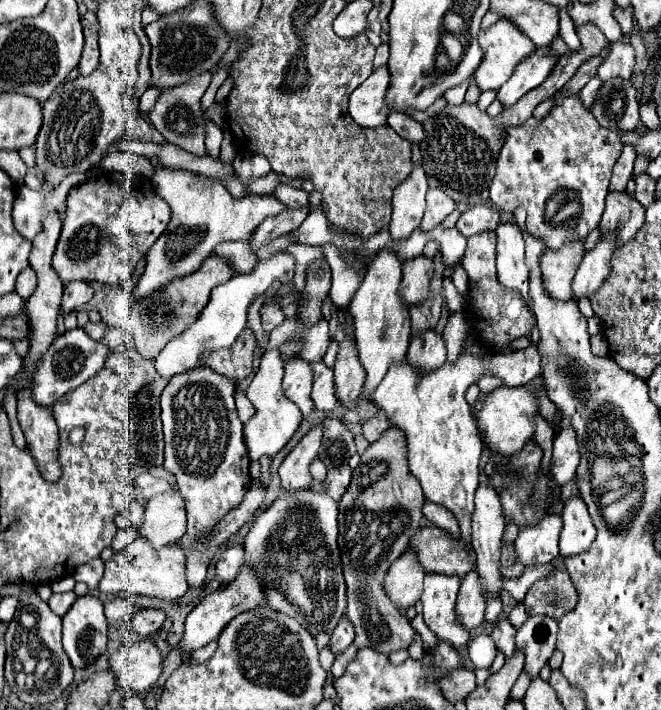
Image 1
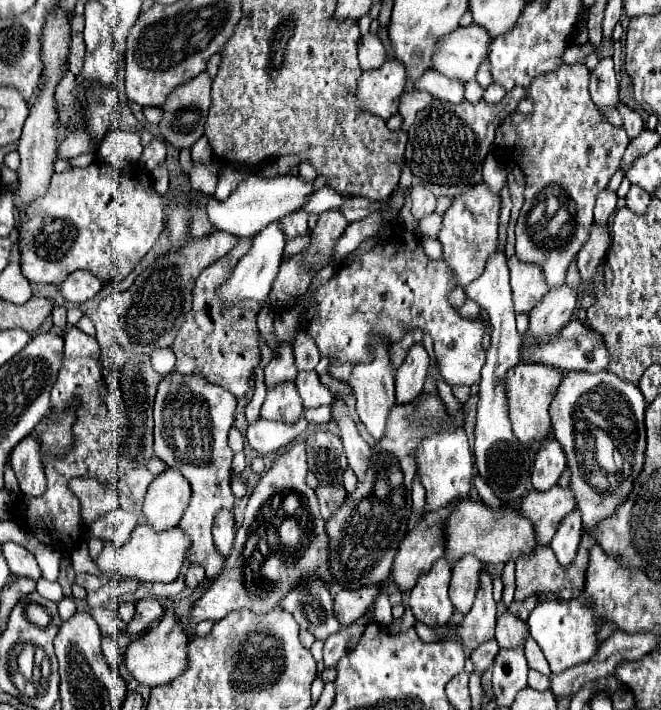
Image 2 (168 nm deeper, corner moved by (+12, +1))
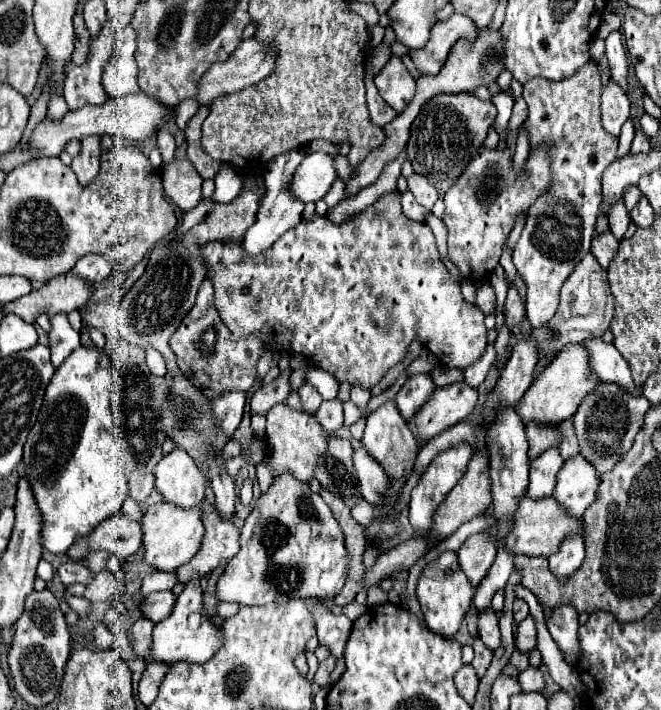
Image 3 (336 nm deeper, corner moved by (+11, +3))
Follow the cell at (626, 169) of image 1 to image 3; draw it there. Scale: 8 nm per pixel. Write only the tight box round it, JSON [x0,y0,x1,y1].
[591,232,619,268]

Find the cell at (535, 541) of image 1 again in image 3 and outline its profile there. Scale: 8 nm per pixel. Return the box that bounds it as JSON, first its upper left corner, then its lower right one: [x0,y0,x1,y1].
[553,454,601,516]

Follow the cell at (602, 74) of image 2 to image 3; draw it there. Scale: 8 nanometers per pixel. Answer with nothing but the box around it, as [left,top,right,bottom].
[601,82,629,136]

